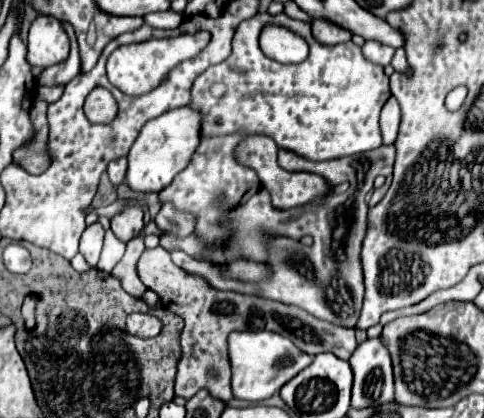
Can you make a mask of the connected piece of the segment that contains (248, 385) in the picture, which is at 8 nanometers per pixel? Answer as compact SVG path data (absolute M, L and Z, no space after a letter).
M261 330L261 332L231 332L229 336L229 362L231 362L231 392L233 398L261 402L271 398L281 390L293 376L313 362L313 356L295 348L291 340L281 334Z

